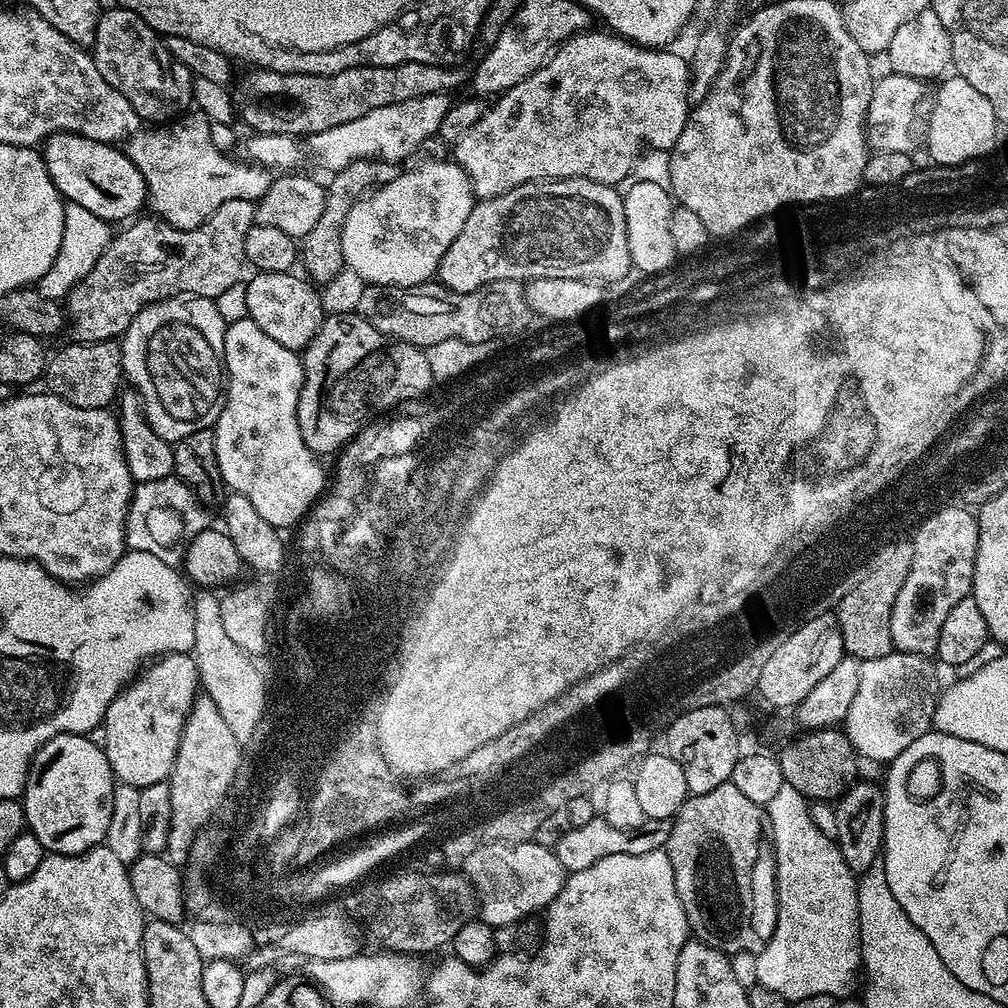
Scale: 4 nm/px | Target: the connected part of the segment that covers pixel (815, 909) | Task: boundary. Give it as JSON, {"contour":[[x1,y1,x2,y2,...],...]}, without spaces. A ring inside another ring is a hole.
{"contour":[[784,784,766,806,766,824,772,835,776,855,777,924,768,945,757,958,757,985,780,994,786,1001,830,994,840,998,861,971,860,915,858,914,857,873,846,866,835,839,827,837,811,818,809,801,803,791]]}

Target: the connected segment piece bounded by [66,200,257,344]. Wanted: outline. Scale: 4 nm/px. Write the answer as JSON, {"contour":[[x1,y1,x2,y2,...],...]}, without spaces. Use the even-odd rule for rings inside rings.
{"contour":[[231,200,222,205,210,219,197,228,175,228,173,224,159,218,140,220,136,218,127,225,120,237,109,243,108,249,100,255,94,270,85,280,79,280,76,287,66,297,66,316,70,321,70,332,77,341,89,344,95,340,116,340,134,322,143,308,170,300,174,296,221,296,240,279,240,271,246,268,244,251,246,234,256,223,257,205,251,200]]}

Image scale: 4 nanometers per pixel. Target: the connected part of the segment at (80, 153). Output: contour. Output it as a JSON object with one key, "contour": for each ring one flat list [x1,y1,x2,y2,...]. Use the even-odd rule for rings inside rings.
{"contour":[[54,132,44,141,42,155,44,165,54,182,54,186,60,191,60,195,64,197,68,204,82,206,86,210,90,210,90,214,109,222,115,222,115,220,128,222,139,213,136,211,140,207,145,207,148,187,138,170,138,166,134,166,134,162,125,151,120,149,119,152,118,149,119,147,104,144,101,140,80,136,77,132]]}

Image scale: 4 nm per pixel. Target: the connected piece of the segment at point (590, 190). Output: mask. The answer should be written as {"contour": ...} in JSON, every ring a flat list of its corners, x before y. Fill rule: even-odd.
{"contour":[[571,176,565,180,535,180,506,194,480,200,470,210,462,234,450,242,440,260,439,283,450,291,473,292,495,280,578,279,595,282,623,281,633,267,628,245,627,216,623,213,624,197,611,184]]}

